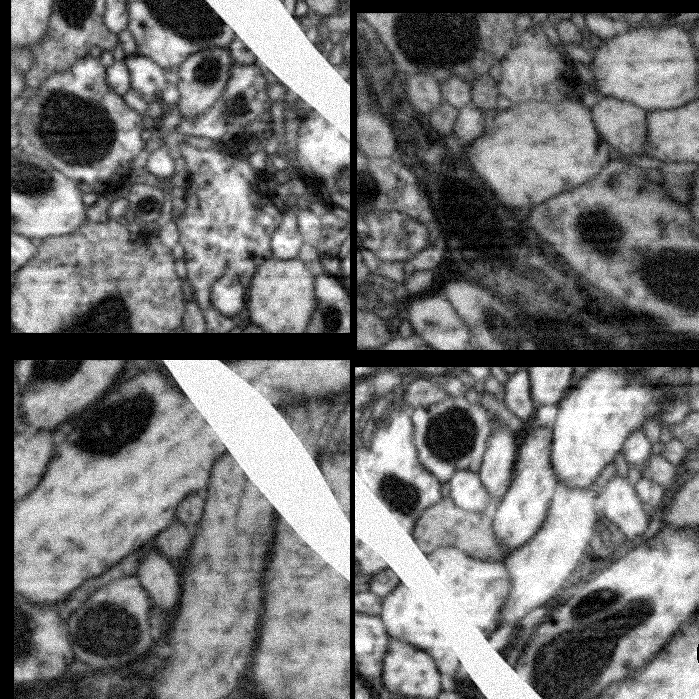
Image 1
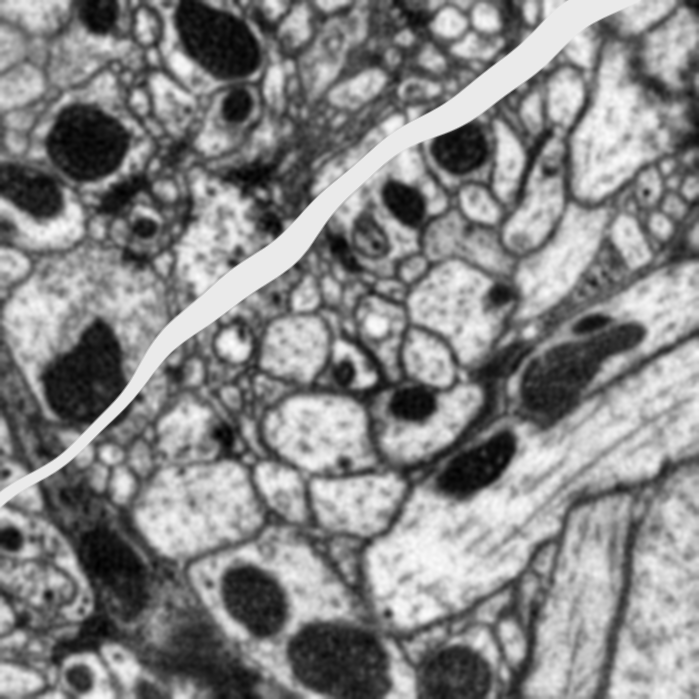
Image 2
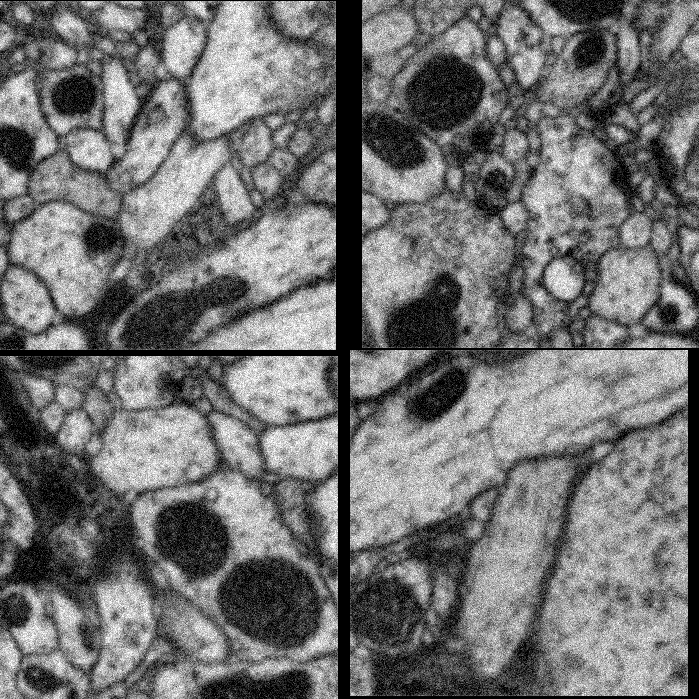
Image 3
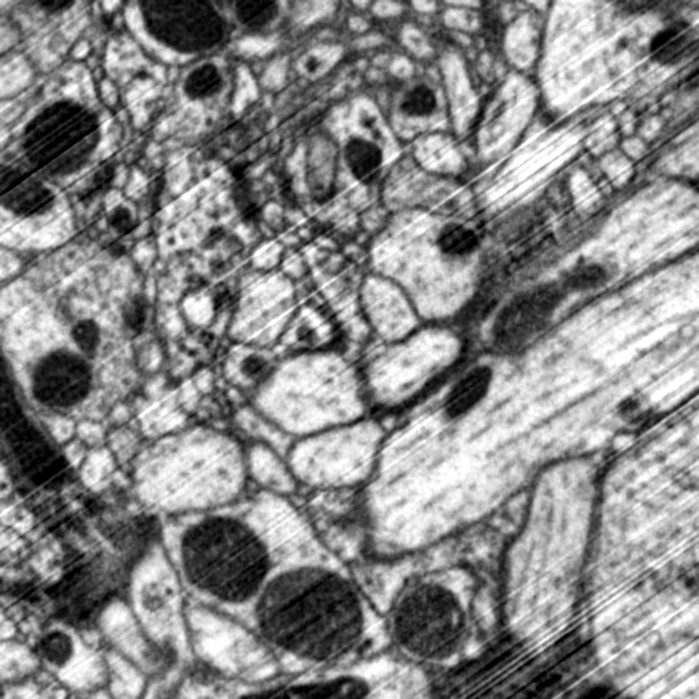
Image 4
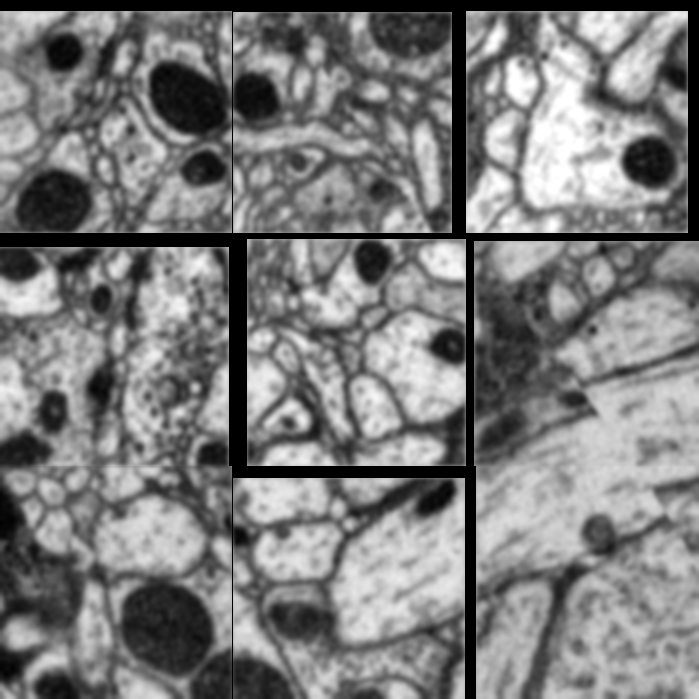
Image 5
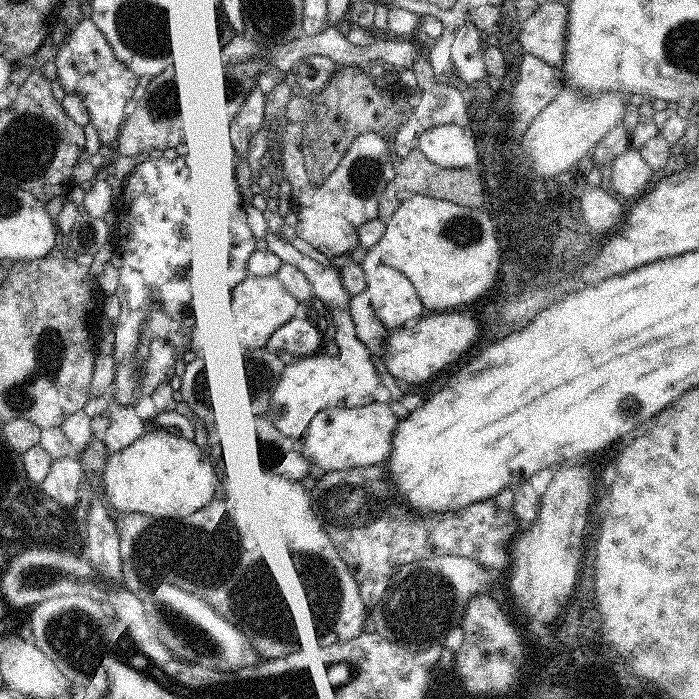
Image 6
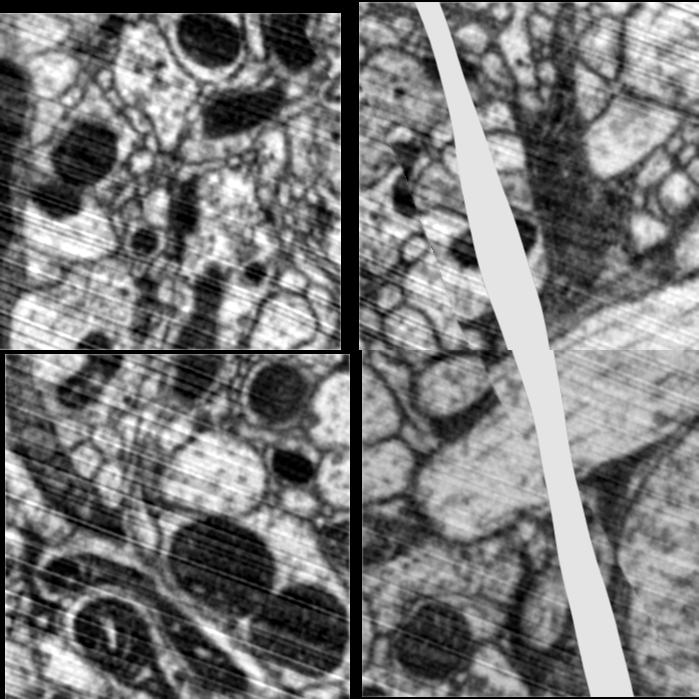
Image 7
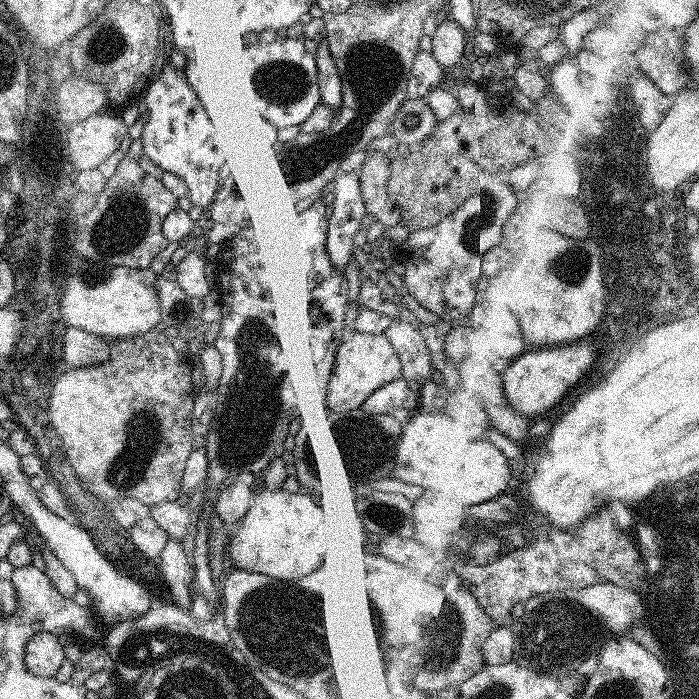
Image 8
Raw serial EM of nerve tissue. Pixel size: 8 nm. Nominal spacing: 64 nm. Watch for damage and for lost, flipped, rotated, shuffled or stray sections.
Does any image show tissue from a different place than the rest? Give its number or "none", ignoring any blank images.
none

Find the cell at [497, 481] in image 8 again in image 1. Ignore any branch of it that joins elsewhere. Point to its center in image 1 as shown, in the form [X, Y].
[694, 132]

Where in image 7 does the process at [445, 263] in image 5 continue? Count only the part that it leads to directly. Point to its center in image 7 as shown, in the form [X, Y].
[498, 152]

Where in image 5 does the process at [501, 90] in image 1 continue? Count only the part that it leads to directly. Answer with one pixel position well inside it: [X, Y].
[120, 482]

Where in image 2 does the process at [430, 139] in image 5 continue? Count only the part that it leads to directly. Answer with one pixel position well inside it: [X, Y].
[511, 158]

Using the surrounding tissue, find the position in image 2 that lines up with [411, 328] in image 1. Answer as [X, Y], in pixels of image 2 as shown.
[56, 681]

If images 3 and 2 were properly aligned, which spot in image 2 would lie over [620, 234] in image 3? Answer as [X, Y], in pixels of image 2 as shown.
[291, 300]

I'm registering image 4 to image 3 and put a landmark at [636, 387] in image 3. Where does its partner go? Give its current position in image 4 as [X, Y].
[652, 374]

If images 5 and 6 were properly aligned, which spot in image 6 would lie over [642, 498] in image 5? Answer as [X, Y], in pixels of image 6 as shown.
[671, 370]

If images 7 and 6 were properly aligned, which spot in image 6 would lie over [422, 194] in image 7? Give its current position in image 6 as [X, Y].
[407, 183]

